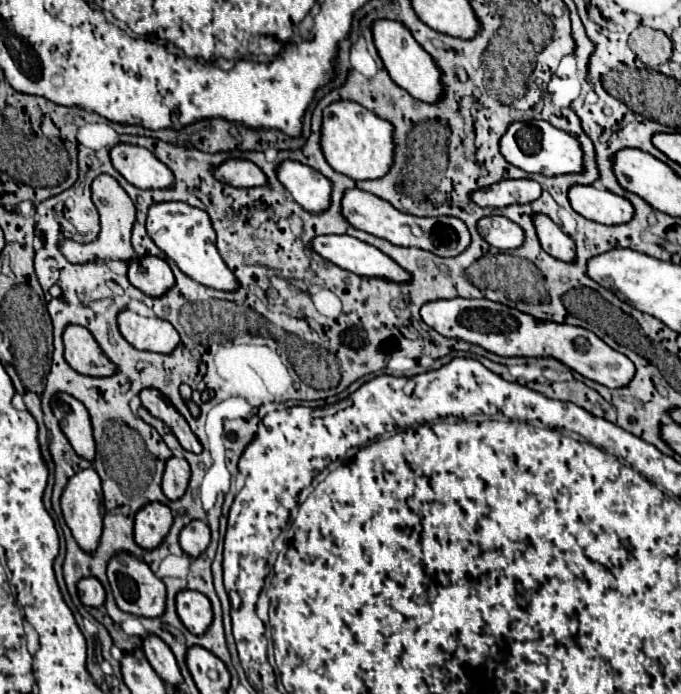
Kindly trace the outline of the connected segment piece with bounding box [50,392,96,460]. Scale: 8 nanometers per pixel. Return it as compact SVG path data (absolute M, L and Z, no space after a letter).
M58 392L50 400L50 408L56 420L60 422L62 432L76 450L76 454L80 454L86 460L92 460L96 448L94 448L90 418L84 404L66 392Z

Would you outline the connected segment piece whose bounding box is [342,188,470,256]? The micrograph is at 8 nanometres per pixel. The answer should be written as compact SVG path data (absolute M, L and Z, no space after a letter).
M358 188L346 190L342 198L342 216L350 222L350 226L358 230L374 234L398 246L414 246L414 248L430 250L438 256L458 256L470 244L470 234L468 234L468 228L462 224L462 220L452 218L452 216L418 218L412 214L404 214L396 210L394 206L390 206L386 200L380 200L378 196L358 190Z

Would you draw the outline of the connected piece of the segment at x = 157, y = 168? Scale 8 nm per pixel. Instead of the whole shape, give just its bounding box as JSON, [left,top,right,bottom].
[110,144,174,188]

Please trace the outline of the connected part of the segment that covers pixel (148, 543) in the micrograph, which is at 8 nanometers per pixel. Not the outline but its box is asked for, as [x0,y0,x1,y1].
[134,502,174,550]

